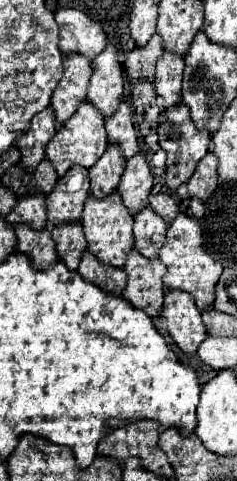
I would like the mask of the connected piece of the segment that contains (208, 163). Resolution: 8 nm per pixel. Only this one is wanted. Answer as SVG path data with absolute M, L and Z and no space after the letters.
M207 153L207 155L199 161L195 173L191 175L191 179L189 179L189 183L187 183L189 195L191 195L191 197L199 197L201 201L209 199L211 193L213 193L213 191L217 189L217 185L219 185L217 179L219 179L219 175L217 175L217 157L215 157L213 153Z

